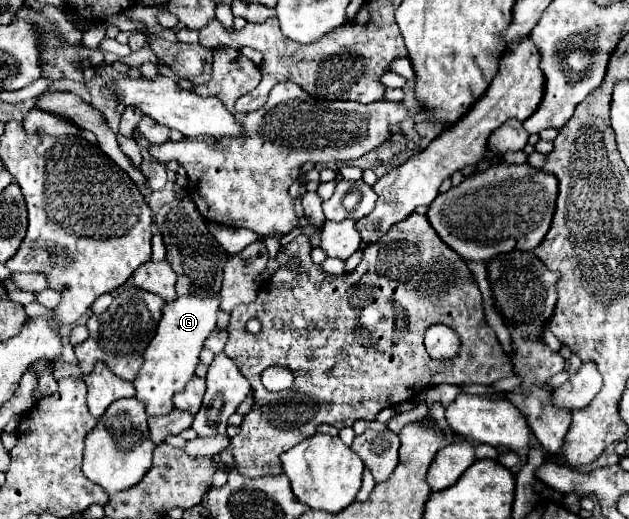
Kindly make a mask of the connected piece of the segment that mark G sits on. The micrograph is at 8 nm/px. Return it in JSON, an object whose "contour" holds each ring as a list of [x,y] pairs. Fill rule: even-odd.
{"contour":[[[187,294],[177,296],[173,302],[167,302],[163,306],[163,316],[159,320],[157,332],[153,340],[149,342],[147,350],[143,352],[143,366],[139,370],[139,376],[135,378],[135,390],[137,398],[145,400],[147,414],[159,416],[173,410],[173,394],[181,392],[185,384],[193,378],[195,368],[199,364],[199,352],[203,350],[205,338],[215,330],[217,326],[217,312],[221,306],[221,294]]]}

